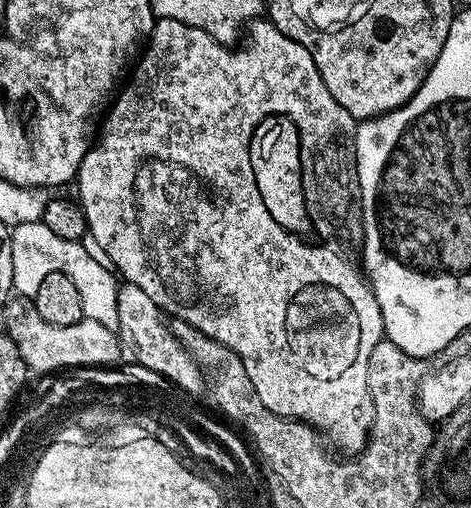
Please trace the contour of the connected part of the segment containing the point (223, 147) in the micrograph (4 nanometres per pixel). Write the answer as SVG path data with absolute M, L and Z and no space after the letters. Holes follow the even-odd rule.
M158 18L154 24L154 31L150 33L145 43L146 51L137 59L128 81L117 91L104 121L101 123L102 139L91 145L78 166L76 175L76 193L79 205L86 217L86 228L89 237L104 248L110 266L125 281L136 284L163 311L190 310L189 317L196 320L196 325L203 334L223 342L229 350L234 350L242 359L244 368L256 388L258 401L267 412L279 414L282 418L301 420L314 427L315 431L327 434L336 445L347 455L353 456L365 448L374 425L374 399L368 388L368 356L372 356L372 348L383 341L384 331L380 304L376 304L376 296L372 292L370 283L366 281L363 271L357 265L349 262L349 257L336 257L325 254L323 250L274 250L274 234L266 230L266 210L262 210L262 202L258 202L258 190L254 190L254 178L250 178L250 162L246 162L246 138L250 138L250 129L254 126L256 116L261 114L283 113L299 118L307 126L315 126L321 134L330 134L333 130L345 127L355 127L356 120L336 104L332 92L324 84L320 72L314 63L314 56L296 40L284 36L280 28L276 28L269 20L255 20L249 23L248 34L254 37L254 42L247 46L239 45L231 48L218 42L208 32L200 28L192 28L180 20ZM194 286L194 298L166 298L166 290L174 294L182 294Z

